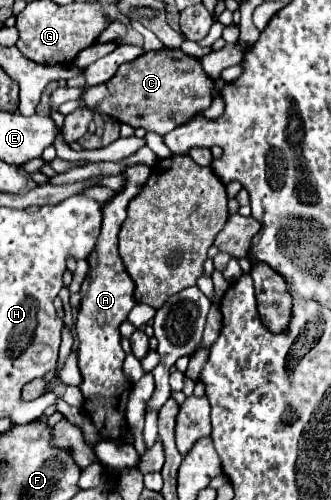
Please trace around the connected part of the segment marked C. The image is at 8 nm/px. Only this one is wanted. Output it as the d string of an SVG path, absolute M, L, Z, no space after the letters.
M162 48L122 64L112 80L86 88L82 100L88 108L100 110L132 128L166 136L212 104L212 78L202 70L198 58L182 50Z

